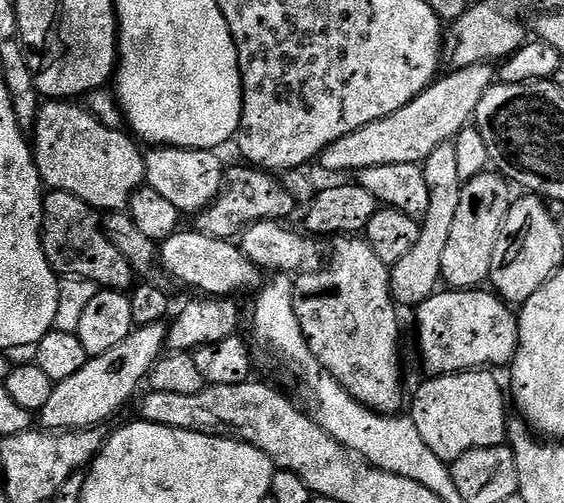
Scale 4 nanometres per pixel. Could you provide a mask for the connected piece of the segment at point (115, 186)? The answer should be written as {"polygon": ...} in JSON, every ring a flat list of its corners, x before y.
{"polygon":[[46,99,31,133,31,147,41,183,46,189,75,194,75,198,87,202,102,213,128,209,131,194,135,194,135,190,146,183,145,157,142,149,137,149,138,141,128,131,103,126,88,108,77,102]]}

